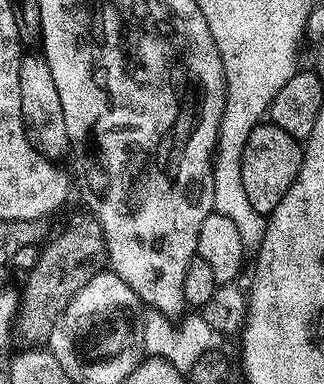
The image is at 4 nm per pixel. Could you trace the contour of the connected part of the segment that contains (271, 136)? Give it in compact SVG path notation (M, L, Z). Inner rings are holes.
M260 123L249 131L249 139L245 139L245 155L241 155L241 183L245 186L245 195L249 195L249 203L253 211L269 215L285 199L289 187L297 179L303 166L303 145L289 131L281 131L281 127L270 123Z

